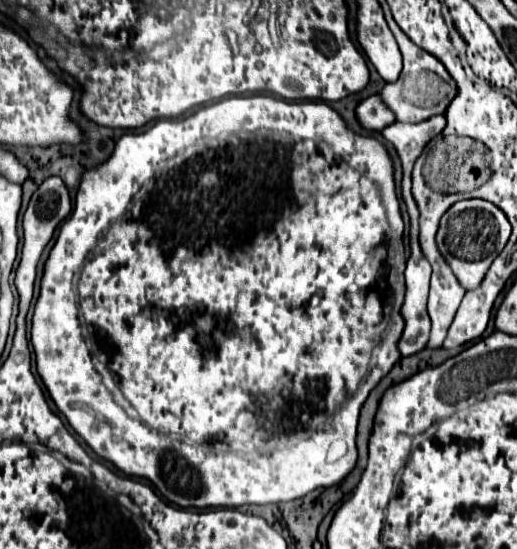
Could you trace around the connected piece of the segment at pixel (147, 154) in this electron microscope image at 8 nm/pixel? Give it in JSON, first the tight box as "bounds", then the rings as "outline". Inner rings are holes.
{"bounds":[32,94,406,508],"outline":[[[254,94],[254,95],[252,95],[252,96],[249,96],[249,97],[236,97],[236,96],[224,96],[224,98],[220,98],[220,100],[214,100],[214,102],[204,102],[204,104],[200,104],[200,106],[194,106],[194,108],[190,108],[190,110],[187,110],[187,111],[186,111],[186,112],[185,112],[185,113],[184,113],[184,114],[182,114],[182,116],[179,116],[179,117],[178,117],[178,118],[173,118],[173,119],[159,119],[159,120],[157,120],[157,121],[156,121],[156,122],[155,122],[155,123],[154,123],[154,126],[150,126],[150,128],[148,128],[148,130],[144,130],[144,132],[138,132],[138,134],[124,134],[124,136],[122,136],[122,138],[120,138],[120,140],[118,140],[118,142],[116,142],[116,148],[114,148],[114,152],[112,152],[112,156],[110,156],[110,158],[108,158],[108,162],[104,162],[104,164],[100,164],[100,166],[98,166],[98,168],[94,168],[94,170],[86,170],[86,174],[84,174],[84,176],[82,176],[82,182],[80,182],[80,188],[78,188],[78,194],[76,194],[76,206],[74,206],[74,210],[72,210],[72,214],[70,214],[70,218],[68,218],[68,220],[66,220],[66,222],[64,222],[64,224],[62,224],[62,228],[60,228],[60,234],[58,234],[58,240],[56,240],[56,244],[54,244],[54,248],[52,248],[52,250],[50,250],[50,256],[48,256],[48,260],[46,260],[46,268],[44,268],[44,276],[42,276],[42,282],[40,282],[40,296],[38,296],[38,300],[36,300],[36,306],[34,306],[34,316],[32,316],[32,346],[34,346],[34,354],[36,354],[36,370],[38,370],[38,374],[40,374],[40,378],[42,378],[42,382],[44,382],[44,386],[46,386],[46,390],[48,390],[48,392],[50,392],[50,398],[52,398],[52,400],[54,400],[54,404],[56,404],[56,406],[58,406],[58,410],[60,410],[60,412],[62,412],[62,414],[64,414],[64,416],[66,416],[66,420],[68,420],[68,422],[70,422],[70,426],[72,426],[72,428],[74,428],[74,430],[76,430],[76,434],[80,434],[80,436],[82,436],[82,438],[84,438],[84,440],[86,440],[86,442],[88,442],[88,444],[90,444],[90,446],[92,446],[92,448],[94,448],[94,452],[96,452],[96,454],[98,454],[98,456],[102,456],[102,458],[106,458],[106,460],[110,460],[110,462],[114,462],[114,466],[116,466],[116,468],[118,468],[118,470],[122,470],[122,472],[124,472],[124,474],[128,474],[128,476],[140,476],[140,478],[148,478],[148,480],[150,480],[150,482],[152,482],[152,484],[154,484],[154,486],[156,486],[156,488],[158,488],[158,492],[160,492],[160,494],[162,494],[162,496],[164,496],[164,498],[168,498],[168,500],[170,500],[170,502],[174,502],[174,504],[178,504],[178,506],[182,506],[182,508],[210,508],[210,507],[228,507],[228,508],[233,508],[233,507],[235,507],[235,508],[237,508],[237,507],[240,507],[240,506],[243,506],[243,505],[250,505],[250,504],[276,504],[276,502],[290,502],[290,500],[296,500],[296,498],[302,498],[302,496],[306,496],[306,494],[308,494],[308,492],[312,492],[312,490],[316,490],[316,488],[328,488],[328,486],[334,486],[334,484],[338,484],[338,482],[340,482],[340,480],[344,480],[344,478],[346,478],[346,476],[348,476],[348,474],[350,474],[350,472],[352,472],[352,468],[354,468],[354,466],[356,466],[356,460],[358,460],[358,452],[356,452],[356,424],[358,424],[358,414],[360,414],[360,408],[362,408],[362,404],[364,404],[364,400],[366,400],[366,398],[368,398],[368,394],[370,394],[370,390],[372,390],[372,388],[374,388],[374,386],[376,386],[376,384],[378,384],[378,382],[380,382],[380,378],[382,378],[382,376],[386,376],[386,375],[387,375],[387,374],[388,374],[388,372],[390,372],[390,370],[391,370],[391,369],[392,369],[392,368],[393,368],[393,366],[394,366],[394,365],[395,365],[395,364],[396,364],[396,363],[397,363],[397,362],[398,362],[398,361],[399,361],[399,360],[400,360],[400,358],[401,358],[401,354],[400,354],[400,352],[399,352],[399,350],[398,350],[398,348],[397,348],[397,343],[398,343],[398,341],[399,341],[399,340],[400,340],[400,337],[401,337],[401,334],[402,334],[402,331],[403,331],[403,329],[404,329],[404,324],[405,324],[405,322],[404,322],[404,319],[403,319],[403,318],[400,318],[400,312],[398,312],[398,310],[400,310],[400,306],[402,306],[402,302],[404,302],[404,292],[402,292],[402,290],[404,290],[404,266],[406,266],[406,258],[404,258],[404,254],[405,254],[405,253],[404,253],[404,244],[403,244],[403,233],[404,233],[404,222],[403,222],[403,219],[402,219],[402,215],[401,215],[401,212],[400,212],[400,202],[399,202],[399,199],[398,199],[398,197],[397,197],[397,194],[394,194],[394,190],[396,190],[396,186],[394,186],[394,176],[392,176],[392,174],[394,174],[394,172],[392,172],[392,170],[394,170],[394,168],[392,168],[392,160],[390,160],[390,156],[388,156],[388,152],[386,152],[386,148],[384,148],[384,146],[382,146],[382,144],[380,144],[380,142],[378,142],[378,140],[374,140],[374,138],[370,138],[370,136],[358,136],[358,134],[354,134],[354,132],[350,132],[350,130],[348,130],[348,128],[346,128],[346,124],[344,124],[344,120],[342,120],[342,118],[340,118],[340,116],[338,116],[338,114],[336,114],[336,112],[334,112],[334,110],[332,110],[332,108],[330,108],[330,106],[329,106],[329,105],[328,105],[328,104],[326,104],[326,103],[324,103],[324,102],[301,102],[301,103],[299,103],[299,102],[291,102],[291,101],[286,101],[286,100],[282,100],[282,99],[280,99],[280,100],[279,100],[279,99],[276,99],[276,98],[274,98],[274,97],[271,97],[271,96],[269,96],[269,97],[268,97],[268,96],[267,96],[267,95],[264,95],[264,96],[262,96],[262,95],[261,95],[261,94]],[[138,202],[146,202],[146,208],[150,208],[150,210],[138,210]],[[372,350],[374,350],[374,353],[375,353],[375,355],[376,355],[376,354],[377,354],[377,351],[378,351],[378,356],[377,356],[377,357],[376,357],[376,364],[374,364],[374,366],[372,366],[372,368],[370,368],[370,358],[372,358]],[[105,377],[108,377],[108,378],[110,378],[110,380],[111,380],[111,381],[113,381],[113,383],[115,383],[115,384],[117,384],[117,385],[118,385],[118,386],[117,386],[117,387],[118,387],[118,388],[119,388],[119,389],[120,389],[120,391],[121,391],[121,393],[122,393],[122,395],[123,395],[123,400],[125,400],[125,401],[127,401],[127,402],[129,402],[129,403],[130,403],[130,404],[131,404],[131,406],[132,406],[132,407],[134,407],[134,408],[135,408],[135,409],[136,409],[136,410],[137,410],[137,412],[138,412],[138,414],[137,414],[137,415],[136,415],[136,416],[133,416],[133,417],[131,417],[131,416],[129,416],[129,415],[128,415],[128,414],[126,414],[126,411],[125,411],[125,410],[124,410],[124,408],[122,408],[122,406],[121,406],[121,405],[119,405],[119,404],[116,404],[116,401],[115,401],[115,400],[114,400],[114,396],[113,396],[113,394],[112,394],[112,392],[111,392],[111,390],[110,390],[110,389],[108,389],[108,387],[107,387],[107,385],[106,385],[106,384],[105,384],[105,383],[106,383],[106,381],[107,381],[107,380],[108,380],[108,378],[106,378],[106,379],[105,379]]]}

